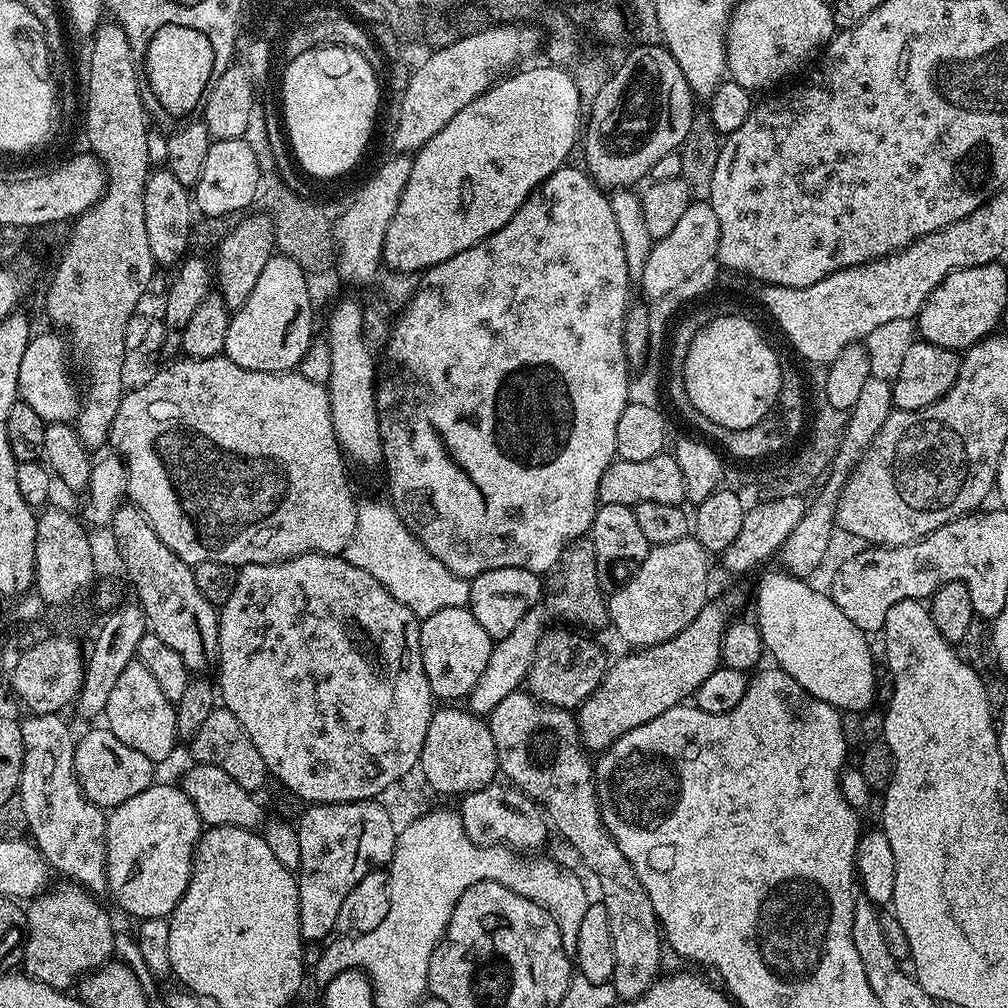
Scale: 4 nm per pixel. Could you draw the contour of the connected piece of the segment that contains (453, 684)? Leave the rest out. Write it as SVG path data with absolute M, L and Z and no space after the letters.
M467 607L438 610L438 614L423 617L420 626L422 666L430 682L433 697L440 702L460 702L474 690L482 670L490 662L493 637L478 626L474 614Z

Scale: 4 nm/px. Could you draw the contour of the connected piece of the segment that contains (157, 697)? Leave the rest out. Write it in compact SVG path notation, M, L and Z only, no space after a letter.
M132 661L122 670L117 683L109 695L107 710L104 715L106 726L120 742L131 749L144 753L153 764L160 764L172 752L174 742L177 743L176 710L173 701L168 700L154 674L142 666L140 661Z

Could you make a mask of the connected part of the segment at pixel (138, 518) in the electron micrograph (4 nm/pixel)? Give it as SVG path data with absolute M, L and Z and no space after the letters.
M124 502L120 505L112 519L110 531L112 531L112 540L116 543L116 556L123 564L123 571L126 575L128 574L132 579L133 586L136 587L137 597L135 596L135 599L144 612L147 631L158 634L158 638L162 638L162 642L166 642L166 646L172 647L180 655L182 662L186 662L189 673L207 673L204 671L211 664L213 667L218 656L220 622L217 605L206 602L206 598L202 598L198 586L194 586L193 565L178 558L178 554L174 554L174 550L170 550L170 546L166 546L166 542L162 542L162 538L158 538L154 526L150 526L146 514L131 502Z

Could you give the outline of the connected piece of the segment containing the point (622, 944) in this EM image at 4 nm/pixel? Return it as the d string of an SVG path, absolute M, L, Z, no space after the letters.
M517 690L502 698L498 706L494 706L487 721L490 734L494 738L496 763L502 776L505 776L503 779L542 806L551 827L555 831L557 828L572 843L573 850L596 875L596 880L600 883L600 892L604 895L601 896L602 903L606 906L606 914L610 918L610 938L614 938L614 974L610 986L621 1001L636 1000L642 994L646 994L649 986L661 975L662 929L642 882L638 882L638 874L634 874L634 866L630 866L626 854L618 850L618 846L604 828L600 807L596 801L594 764L584 745L580 743L577 717L567 708L551 708L548 704L541 704L527 691Z

